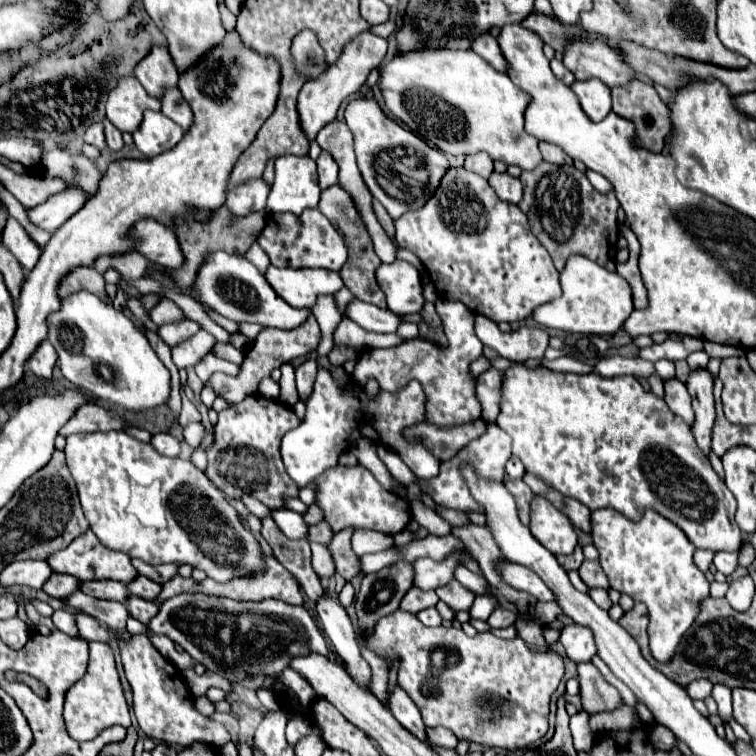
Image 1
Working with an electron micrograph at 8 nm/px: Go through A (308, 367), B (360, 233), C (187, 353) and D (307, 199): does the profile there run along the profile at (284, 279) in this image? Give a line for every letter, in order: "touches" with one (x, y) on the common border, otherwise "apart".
A: apart
B: touches (340, 278)
C: apart
D: apart

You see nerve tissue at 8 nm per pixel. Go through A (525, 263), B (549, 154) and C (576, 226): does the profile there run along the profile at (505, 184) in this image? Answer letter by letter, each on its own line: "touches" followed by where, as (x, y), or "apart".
A: touches (498, 195)
B: apart
C: touches (522, 190)

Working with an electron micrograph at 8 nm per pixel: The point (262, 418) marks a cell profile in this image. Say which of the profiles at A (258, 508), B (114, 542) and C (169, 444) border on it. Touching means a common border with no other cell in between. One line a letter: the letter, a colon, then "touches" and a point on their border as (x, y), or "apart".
A: touches (257, 499)
B: touches (214, 485)
C: apart

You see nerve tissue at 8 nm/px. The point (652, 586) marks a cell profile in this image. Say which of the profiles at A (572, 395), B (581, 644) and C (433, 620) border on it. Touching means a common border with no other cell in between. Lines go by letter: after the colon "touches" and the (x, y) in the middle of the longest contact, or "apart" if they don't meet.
A: touches (642, 515)
B: apart
C: apart

